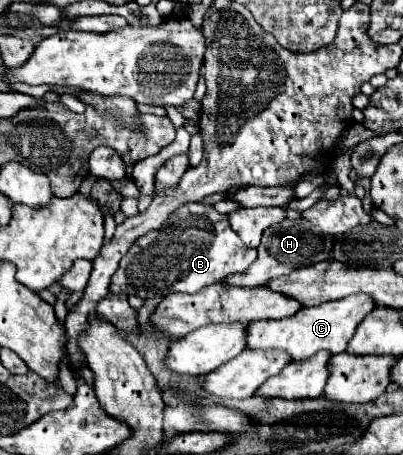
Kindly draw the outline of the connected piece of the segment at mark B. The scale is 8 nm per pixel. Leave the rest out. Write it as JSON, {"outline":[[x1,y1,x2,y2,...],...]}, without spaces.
{"outline":[[186,203,174,211,158,229,142,235,122,257,120,269,114,273,110,293,128,293,142,299,168,295,172,291,198,293,206,285,242,273,256,261,256,249,250,249,230,229,228,215,220,215,210,205]]}

